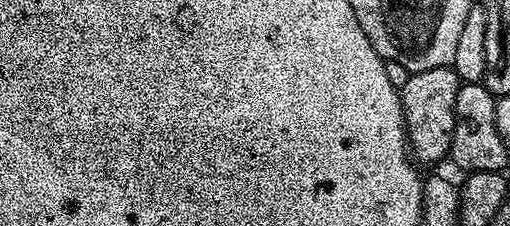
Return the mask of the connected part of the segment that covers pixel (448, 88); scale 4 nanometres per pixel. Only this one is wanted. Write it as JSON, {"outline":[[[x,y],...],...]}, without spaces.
{"outline":[[[449,67],[413,73],[400,89],[402,113],[406,119],[406,139],[413,159],[419,165],[434,164],[449,157],[456,126],[454,107],[459,87],[458,75],[453,67]]]}

